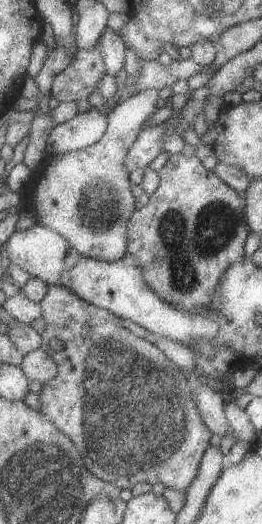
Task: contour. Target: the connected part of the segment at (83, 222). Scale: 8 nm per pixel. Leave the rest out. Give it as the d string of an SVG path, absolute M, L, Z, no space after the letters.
M145 89L126 99L105 114L106 129L103 136L91 146L78 151L49 154L45 162L39 166L39 170L32 173L30 181L25 185L20 194L23 198L22 209L31 211L34 224L39 227L49 227L59 231L69 242L85 256L101 259L103 261L114 261L120 259L127 252L127 232L129 220L135 212L135 198L131 194L131 184L127 178L125 158L135 138L138 138L139 130L147 114L156 111L157 100L155 89Z

